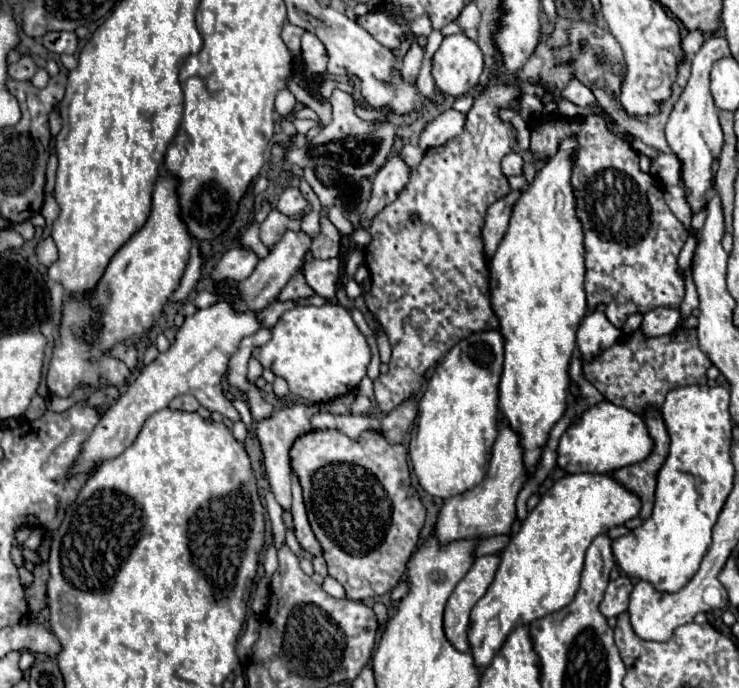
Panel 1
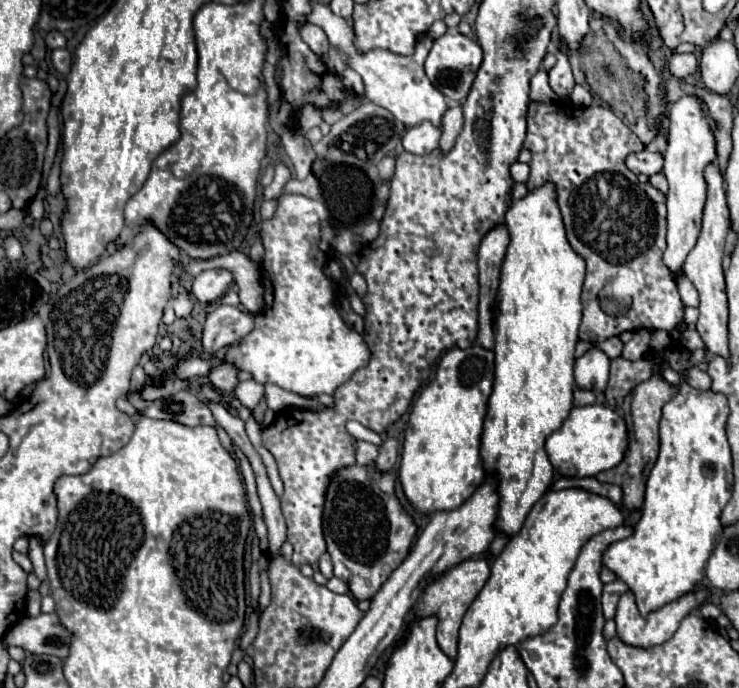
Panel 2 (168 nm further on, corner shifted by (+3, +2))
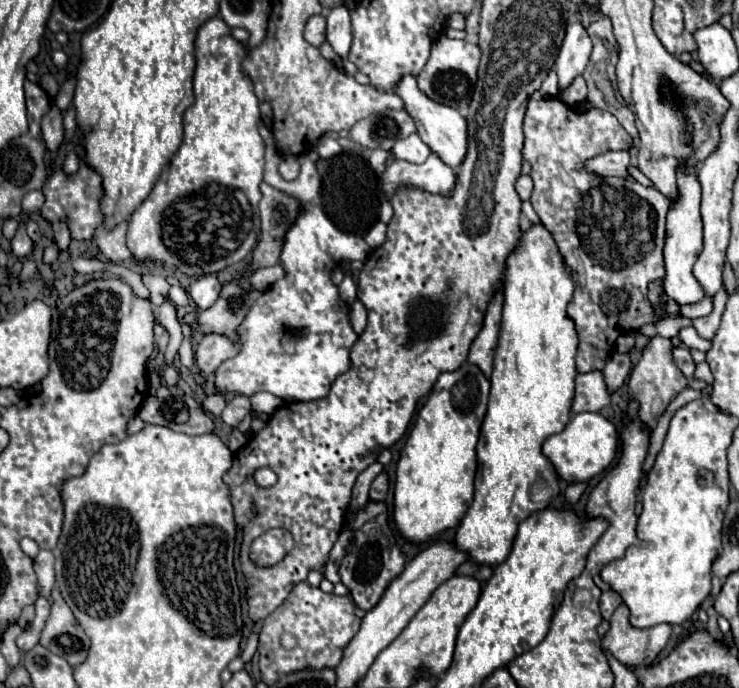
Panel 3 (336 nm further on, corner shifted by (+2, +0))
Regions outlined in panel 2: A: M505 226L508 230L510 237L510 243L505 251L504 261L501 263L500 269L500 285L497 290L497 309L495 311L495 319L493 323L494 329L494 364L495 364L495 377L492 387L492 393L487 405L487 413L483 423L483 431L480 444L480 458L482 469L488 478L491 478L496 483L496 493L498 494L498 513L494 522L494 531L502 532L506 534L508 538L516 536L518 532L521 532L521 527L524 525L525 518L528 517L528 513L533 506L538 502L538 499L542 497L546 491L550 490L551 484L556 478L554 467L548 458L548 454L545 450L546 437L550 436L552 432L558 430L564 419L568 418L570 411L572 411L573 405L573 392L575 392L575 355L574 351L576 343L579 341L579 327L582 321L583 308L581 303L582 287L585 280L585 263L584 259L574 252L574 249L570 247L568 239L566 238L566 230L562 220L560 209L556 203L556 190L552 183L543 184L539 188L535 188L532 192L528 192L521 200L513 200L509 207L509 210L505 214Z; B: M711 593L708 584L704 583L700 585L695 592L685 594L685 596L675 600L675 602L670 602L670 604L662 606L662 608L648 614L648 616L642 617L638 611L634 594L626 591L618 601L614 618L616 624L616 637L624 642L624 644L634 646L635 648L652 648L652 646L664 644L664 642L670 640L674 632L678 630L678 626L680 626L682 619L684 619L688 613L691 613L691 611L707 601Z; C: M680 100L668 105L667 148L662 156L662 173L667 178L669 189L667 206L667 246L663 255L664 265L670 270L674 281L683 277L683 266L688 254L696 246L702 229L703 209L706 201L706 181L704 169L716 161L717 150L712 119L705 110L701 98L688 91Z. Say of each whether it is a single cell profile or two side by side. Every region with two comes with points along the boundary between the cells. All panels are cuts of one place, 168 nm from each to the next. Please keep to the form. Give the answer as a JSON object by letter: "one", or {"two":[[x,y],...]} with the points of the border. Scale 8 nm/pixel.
{"A":"one","B":"one","C":"one"}

